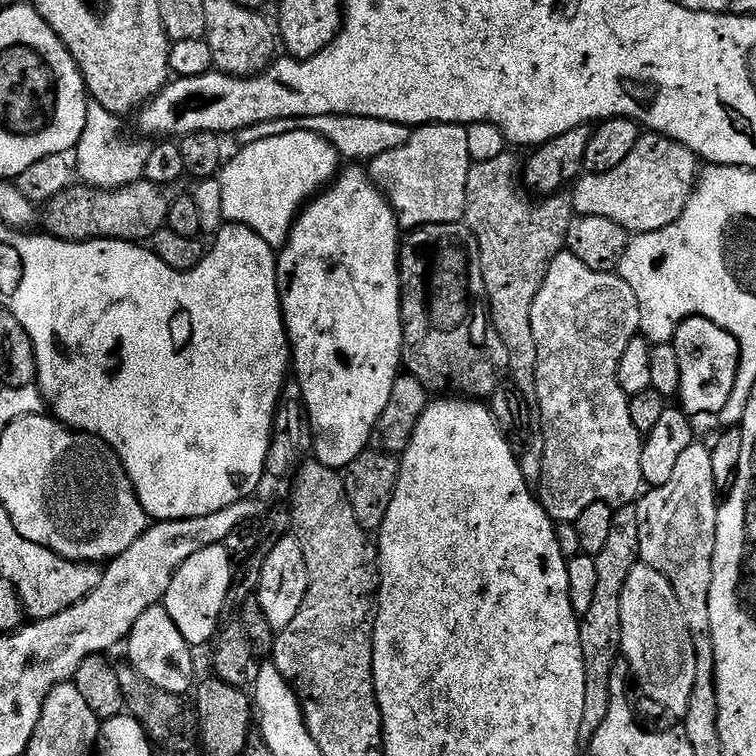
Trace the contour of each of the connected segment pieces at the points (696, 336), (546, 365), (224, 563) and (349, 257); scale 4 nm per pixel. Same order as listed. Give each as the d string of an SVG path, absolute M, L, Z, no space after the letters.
M691 316L676 327L671 344L680 371L679 407L693 417L700 416L703 412L718 414L722 406L730 402L736 385L736 371L740 365L738 342L729 332L722 330L722 326L701 316Z
M562 251L550 262L546 270L546 278L534 298L534 306L530 310L530 326L534 330L534 346L538 346L538 362L536 363L536 408L540 412L539 427L544 429L544 457L542 458L542 474L538 485L538 499L549 516L556 522L574 522L586 506L599 500L605 500L613 506L628 506L641 495L644 479L642 478L642 434L634 430L634 422L630 422L630 406L628 396L618 386L618 362L622 362L622 354L626 354L626 346L641 335L640 307L638 298L634 298L634 290L616 272L599 272L590 270L583 262L578 262L574 254Z
M215 544L198 550L198 554L190 554L190 558L186 558L186 562L182 562L174 574L174 582L170 582L170 590L166 590L162 606L170 618L174 618L174 626L178 626L188 645L207 645L210 640L208 628L215 629L221 623L223 603L227 592L231 590L233 569L234 561L223 544Z
M348 166L337 175L327 189L315 197L301 211L292 226L287 244L279 249L276 262L276 277L280 287L280 308L284 312L284 328L288 331L290 345L290 364L294 369L295 383L299 384L304 395L304 408L308 411L308 427L312 441L314 458L322 466L343 470L364 452L369 451L372 431L390 402L396 377L402 372L402 353L404 350L404 323L400 317L400 241L402 229L396 221L396 212L388 205L383 192L372 183L367 171L360 166Z

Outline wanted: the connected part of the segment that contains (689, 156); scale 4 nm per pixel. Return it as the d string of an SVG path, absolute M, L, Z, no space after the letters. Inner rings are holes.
M655 134L641 135L638 146L626 157L626 162L615 170L606 170L606 174L589 172L581 175L571 185L570 199L572 211L578 216L593 216L594 218L610 218L610 222L618 222L630 234L653 232L670 226L686 210L686 202L692 196L698 179L698 157L686 146L674 142L665 136Z

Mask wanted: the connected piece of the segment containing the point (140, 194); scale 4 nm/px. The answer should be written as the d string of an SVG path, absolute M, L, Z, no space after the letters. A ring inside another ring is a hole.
M139 180L125 188L94 188L70 186L61 196L48 201L42 212L43 231L58 240L83 242L85 240L151 241L153 234L168 223L174 196L167 187Z

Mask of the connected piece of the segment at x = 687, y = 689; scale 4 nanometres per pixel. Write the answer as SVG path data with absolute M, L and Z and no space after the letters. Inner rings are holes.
M637 562L622 586L620 599L622 626L620 650L627 660L631 675L640 688L660 708L670 715L682 718L690 706L690 694L696 677L696 651L694 638L686 626L682 606L670 586L670 582L658 570L643 562Z

